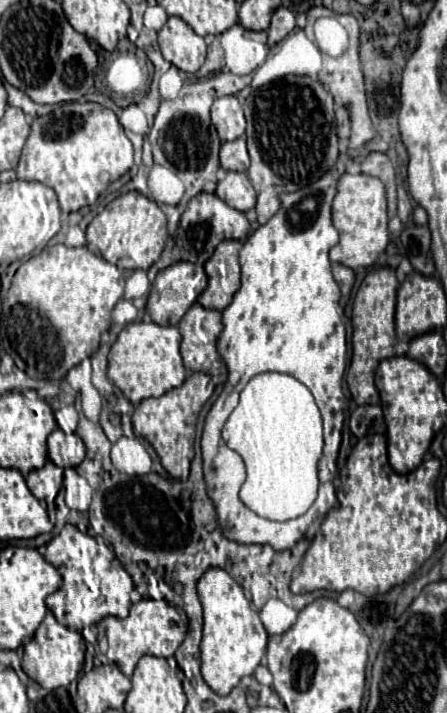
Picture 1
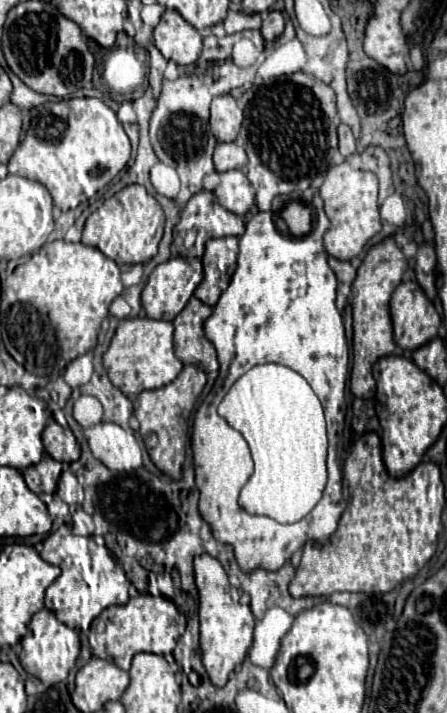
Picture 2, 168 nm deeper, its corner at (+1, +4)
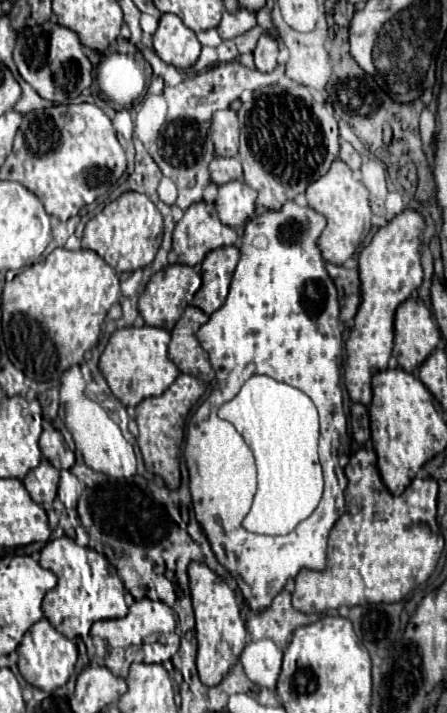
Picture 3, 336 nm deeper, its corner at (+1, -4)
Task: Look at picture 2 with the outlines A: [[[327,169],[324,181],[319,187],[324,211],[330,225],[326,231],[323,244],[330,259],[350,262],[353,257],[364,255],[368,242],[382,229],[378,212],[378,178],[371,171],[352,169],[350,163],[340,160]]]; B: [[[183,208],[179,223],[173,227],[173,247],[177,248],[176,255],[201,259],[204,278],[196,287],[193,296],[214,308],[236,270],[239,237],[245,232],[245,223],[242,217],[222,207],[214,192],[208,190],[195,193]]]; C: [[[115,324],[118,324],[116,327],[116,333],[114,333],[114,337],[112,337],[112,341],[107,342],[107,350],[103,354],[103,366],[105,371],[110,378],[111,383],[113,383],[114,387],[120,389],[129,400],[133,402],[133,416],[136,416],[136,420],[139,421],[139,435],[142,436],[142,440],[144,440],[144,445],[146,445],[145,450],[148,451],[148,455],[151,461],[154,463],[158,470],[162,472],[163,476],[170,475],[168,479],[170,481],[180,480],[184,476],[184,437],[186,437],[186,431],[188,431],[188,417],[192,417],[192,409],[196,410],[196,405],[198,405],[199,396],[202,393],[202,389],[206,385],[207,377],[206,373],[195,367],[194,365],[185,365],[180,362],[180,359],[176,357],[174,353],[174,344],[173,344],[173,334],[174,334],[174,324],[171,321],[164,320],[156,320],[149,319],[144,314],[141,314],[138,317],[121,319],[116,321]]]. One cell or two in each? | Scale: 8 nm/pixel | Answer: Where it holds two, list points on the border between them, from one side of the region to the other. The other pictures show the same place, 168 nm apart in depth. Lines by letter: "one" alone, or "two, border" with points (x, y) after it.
A: one
B: two, border (238, 238), (235, 235), (210, 238), (205, 243), (201, 258)
C: two, border (183, 366), (168, 384), (158, 388), (143, 390), (132, 401)

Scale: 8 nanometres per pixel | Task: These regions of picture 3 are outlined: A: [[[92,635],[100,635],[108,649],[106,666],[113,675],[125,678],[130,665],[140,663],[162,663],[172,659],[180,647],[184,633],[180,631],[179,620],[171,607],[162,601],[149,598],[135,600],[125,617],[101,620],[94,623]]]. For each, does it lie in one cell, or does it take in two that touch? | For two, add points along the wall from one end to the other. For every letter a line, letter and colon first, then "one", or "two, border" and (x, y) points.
A: one

